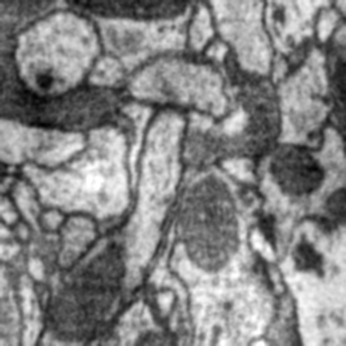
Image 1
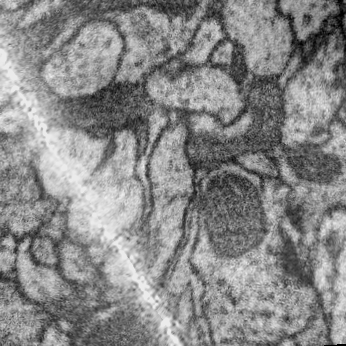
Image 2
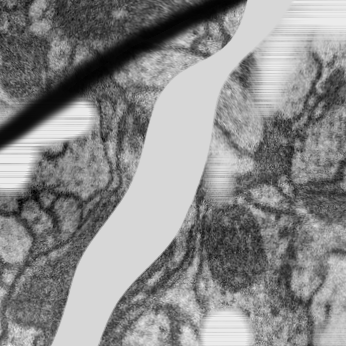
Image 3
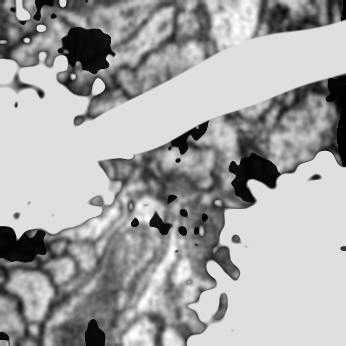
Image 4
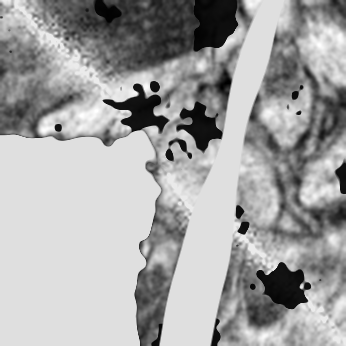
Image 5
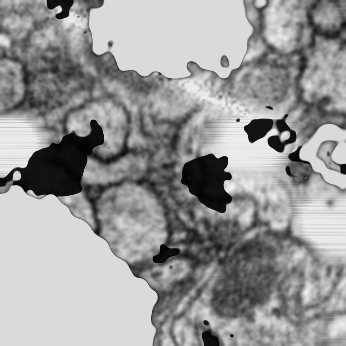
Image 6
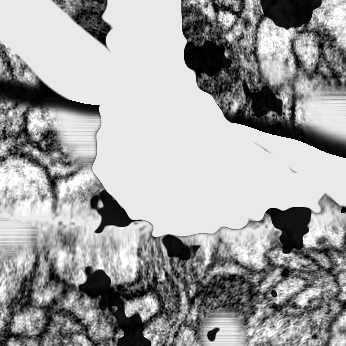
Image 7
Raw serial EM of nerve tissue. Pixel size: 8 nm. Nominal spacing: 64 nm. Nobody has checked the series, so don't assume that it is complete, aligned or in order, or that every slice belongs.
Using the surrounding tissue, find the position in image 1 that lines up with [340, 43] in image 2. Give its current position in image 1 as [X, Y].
[324, 68]

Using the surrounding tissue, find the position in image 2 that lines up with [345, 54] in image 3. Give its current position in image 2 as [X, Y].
[318, 6]

